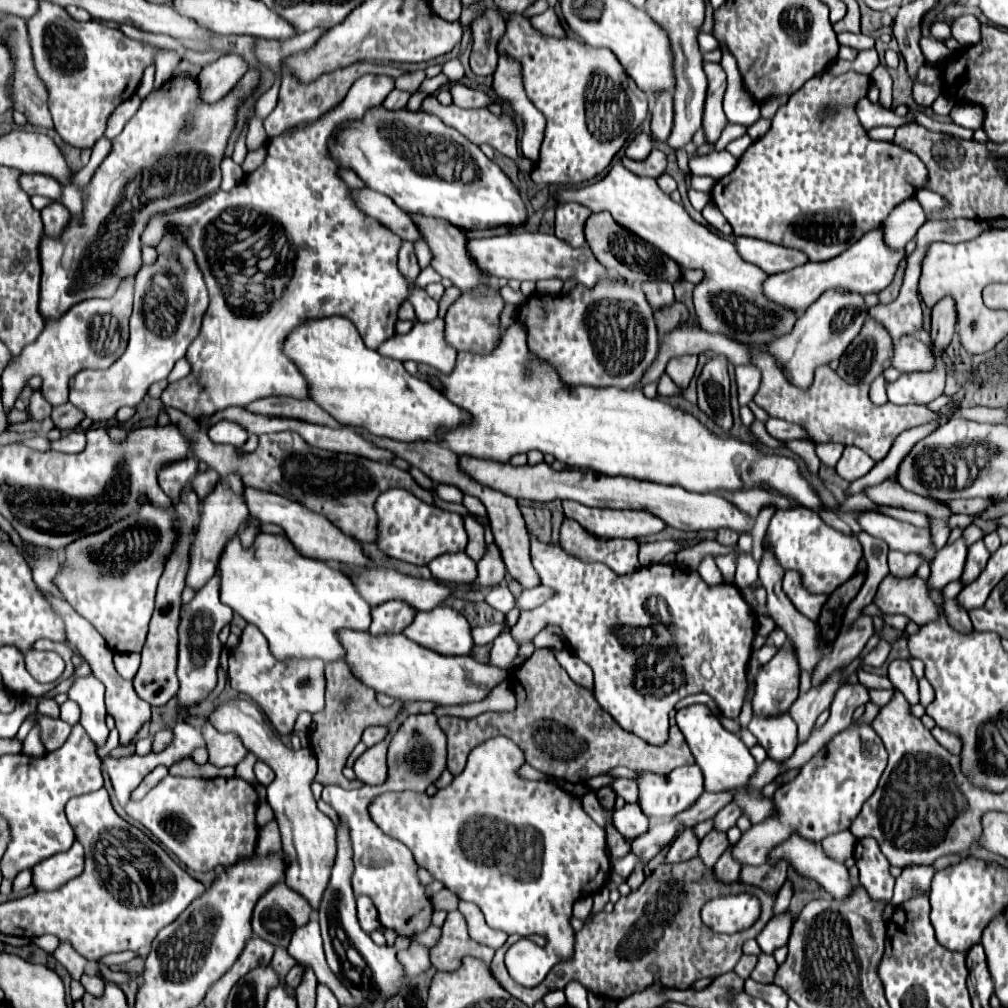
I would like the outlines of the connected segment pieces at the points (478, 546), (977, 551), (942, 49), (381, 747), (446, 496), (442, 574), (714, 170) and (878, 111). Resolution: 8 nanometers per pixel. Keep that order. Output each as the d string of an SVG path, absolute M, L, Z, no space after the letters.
M463 514L463 522L465 522L465 530L469 534L469 548L465 548L465 552L479 562L479 558L483 556L483 546L485 546L483 526L479 526L479 522L473 514Z
M977 540L975 544L971 544L969 546L969 554L967 554L967 566L965 566L965 572L963 572L961 580L965 584L973 582L981 574L981 570L985 568L989 556L991 554L989 554L989 550L987 550L987 546L985 546L983 540Z
M921 38L921 46L923 46L925 60L929 60L929 62L943 64L943 62L953 58L953 52L945 44L941 44L941 42L933 40L933 38Z
M393 724L387 727L388 734L379 744L375 744L373 748L367 748L353 764L353 770L357 774L357 780L361 780L363 784L369 786L377 786L383 784L387 778L387 764L385 764L385 754L387 754L387 746L393 737Z
M437 484L437 486L435 486L435 492L437 492L437 496L439 496L441 500L445 500L445 502L457 502L457 504L461 504L463 494L461 494L461 490L459 490L457 486Z
M449 552L429 562L429 570L441 582L471 584L477 578L477 562L465 552Z
M713 150L707 156L691 156L688 166L691 174L711 176L711 178L719 180L719 178L727 176L737 166L737 160L727 150L723 150L723 152Z
M867 96L861 98L861 100L855 104L855 112L857 112L857 118L859 118L859 122L863 124L865 130L871 130L871 128L877 128L877 126L899 128L899 126L905 126L905 124L915 122L913 114L897 116L893 110L885 110L885 108L881 108L879 104L869 102Z

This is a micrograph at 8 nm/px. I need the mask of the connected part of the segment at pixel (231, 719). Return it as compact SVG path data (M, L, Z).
M235 696L221 702L209 714L209 724L219 732L235 734L241 738L243 746L253 752L259 760L263 760L275 772L275 780L267 786L267 802L275 812L275 820L279 822L281 840L283 840L283 858L285 858L285 882L295 892L303 894L313 908L319 906L321 894L327 886L329 870L333 866L333 858L337 852L335 844L335 828L329 816L325 816L311 794L311 782L317 774L317 762L309 748L291 750L287 748L273 726L267 722L263 710L251 702L249 698Z

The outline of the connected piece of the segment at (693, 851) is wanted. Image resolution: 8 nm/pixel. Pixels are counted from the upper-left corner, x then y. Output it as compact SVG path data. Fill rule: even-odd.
M683 830L683 834L679 834L679 838L675 838L665 854L665 864L679 864L679 862L687 862L691 858L697 856L697 840L693 836L691 830Z

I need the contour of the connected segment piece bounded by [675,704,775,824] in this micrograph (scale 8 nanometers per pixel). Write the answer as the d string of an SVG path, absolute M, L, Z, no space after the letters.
M693 704L693 706L681 708L675 718L677 718L677 726L683 730L687 738L687 744L691 746L697 766L703 770L707 792L733 790L733 802L741 808L743 816L747 816L751 824L761 824L767 818L773 818L775 816L773 798L765 798L761 790L755 790L755 792L749 790L749 780L757 772L757 762L751 756L749 748L743 744L743 740L737 734L725 730L717 720L717 716L711 712L711 708L705 704Z

